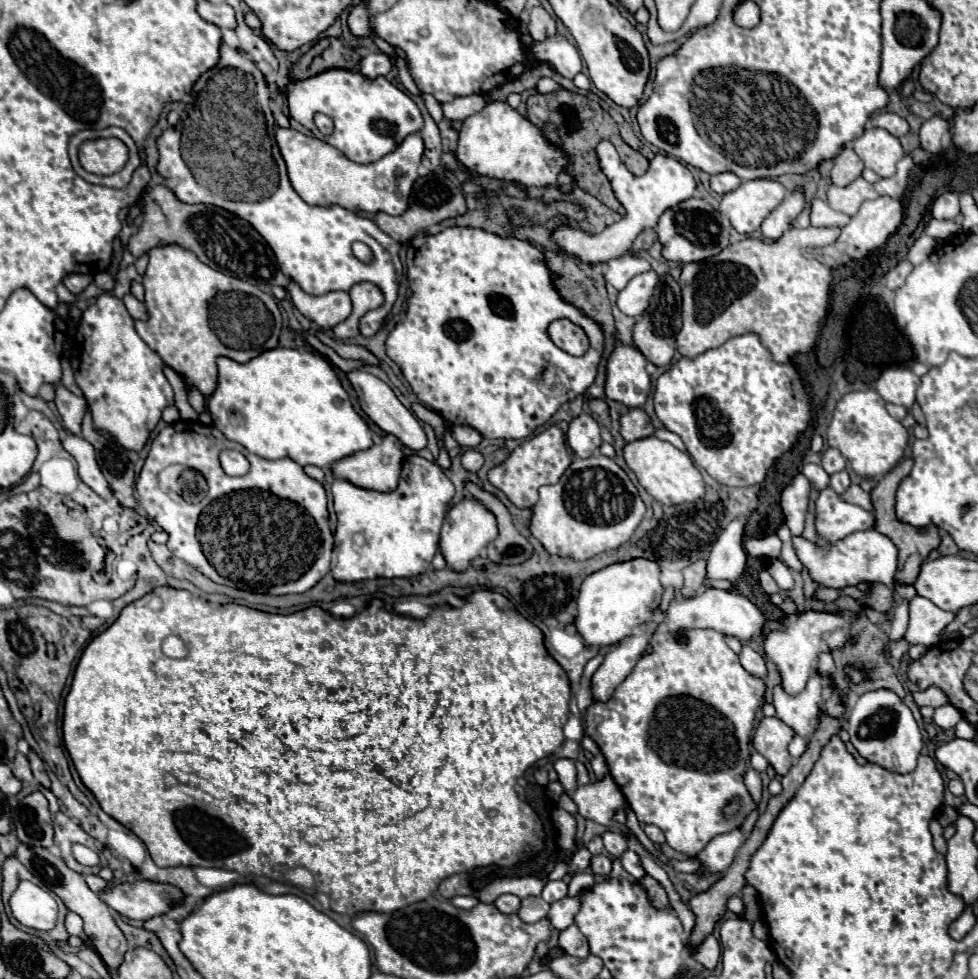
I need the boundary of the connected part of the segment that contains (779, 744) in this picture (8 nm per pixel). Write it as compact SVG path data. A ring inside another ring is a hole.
M764 717L754 733L754 749L768 759L778 775L786 775L794 763L788 753L788 743L792 737L794 731L776 717Z

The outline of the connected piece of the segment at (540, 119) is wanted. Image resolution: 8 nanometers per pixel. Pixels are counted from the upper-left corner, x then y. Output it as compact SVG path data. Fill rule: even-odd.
M558 89L554 93L534 93L528 97L526 101L526 109L528 109L528 119L534 123L534 125L542 125L542 131L544 135L554 143L554 145L560 145L564 147L564 151L568 153L568 157L572 159L572 163L568 165L568 173L576 179L578 187L584 189L586 193L594 195L596 199L600 199L606 207L610 207L612 211L624 215L624 207L622 203L616 199L612 187L610 187L610 181L606 179L606 175L600 171L598 167L598 157L596 157L596 145L602 141L602 139L608 139L620 159L624 161L626 169L634 175L642 175L646 169L648 169L648 159L640 153L640 151L634 151L632 147L628 147L620 133L618 133L618 125L614 123L614 119L592 99L584 97L584 95L578 95L578 93L572 93L572 91L566 91L566 89Z

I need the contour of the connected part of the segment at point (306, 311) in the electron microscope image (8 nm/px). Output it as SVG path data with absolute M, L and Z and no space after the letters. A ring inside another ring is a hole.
M294 281L286 287L286 291L292 303L296 305L296 309L304 317L314 321L320 329L332 329L344 319L348 319L348 315L352 313L350 297L344 291L332 291L332 293L314 297L314 295L304 293Z

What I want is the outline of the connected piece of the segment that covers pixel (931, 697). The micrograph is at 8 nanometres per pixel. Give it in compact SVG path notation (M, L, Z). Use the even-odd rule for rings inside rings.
M942 689L914 693L914 699L916 699L916 703L918 703L920 707L922 707L922 705L930 705L930 707L942 707L942 705L948 705L948 703L950 703L948 695L946 695Z

